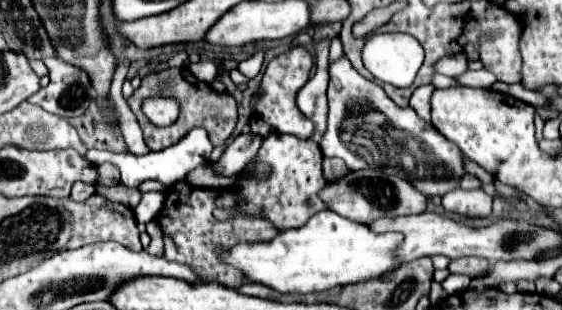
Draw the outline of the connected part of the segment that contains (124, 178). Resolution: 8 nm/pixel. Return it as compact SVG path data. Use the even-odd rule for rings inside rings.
M192 128L184 138L180 138L176 144L160 150L160 152L150 152L146 156L134 156L134 154L116 154L116 152L108 152L108 150L88 150L86 158L94 164L100 166L104 162L110 162L112 166L116 166L120 170L120 184L126 188L138 188L142 182L146 180L158 180L162 182L166 188L170 188L170 184L176 184L178 180L186 180L186 176L196 170L202 164L210 162L210 154L212 154L212 142L208 140L208 134L204 128Z

